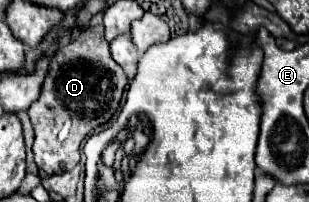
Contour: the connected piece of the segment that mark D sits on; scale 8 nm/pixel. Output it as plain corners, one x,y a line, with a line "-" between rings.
103,24
85,28
67,46
61,46
51,58
39,100
35,100
29,108
29,118
35,130
35,164
45,174
73,170
81,160
81,142
87,134
93,132
93,128
109,122
117,114
125,86
127,76
111,58
109,42
105,42
103,34

